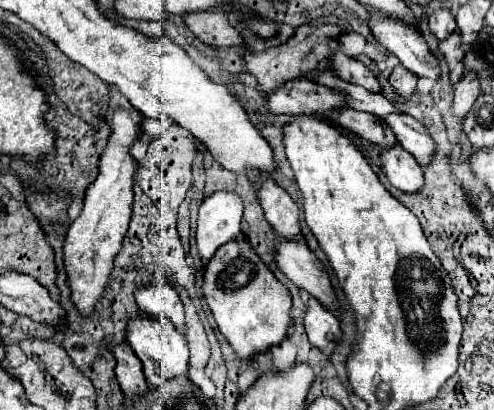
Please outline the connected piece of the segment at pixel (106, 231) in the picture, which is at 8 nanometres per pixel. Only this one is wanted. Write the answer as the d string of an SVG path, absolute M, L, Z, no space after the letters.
M119 108L113 112L111 130L107 150L99 160L99 176L91 186L87 186L83 210L71 222L65 240L65 268L71 286L71 300L81 314L91 314L95 302L103 294L109 272L113 270L113 258L121 250L121 240L125 238L133 206L135 160L129 154L129 146L135 142L141 124L135 122L127 110Z

